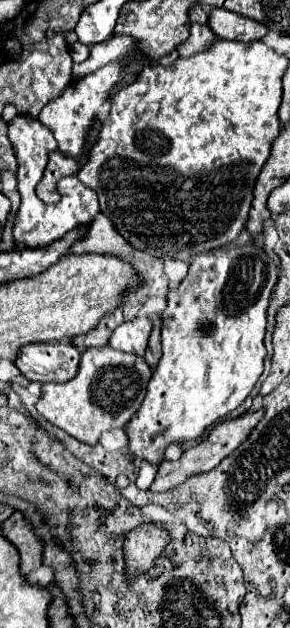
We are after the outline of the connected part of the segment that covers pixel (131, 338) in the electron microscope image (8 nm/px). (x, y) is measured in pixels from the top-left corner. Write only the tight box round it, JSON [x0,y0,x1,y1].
[110,317,152,355]

